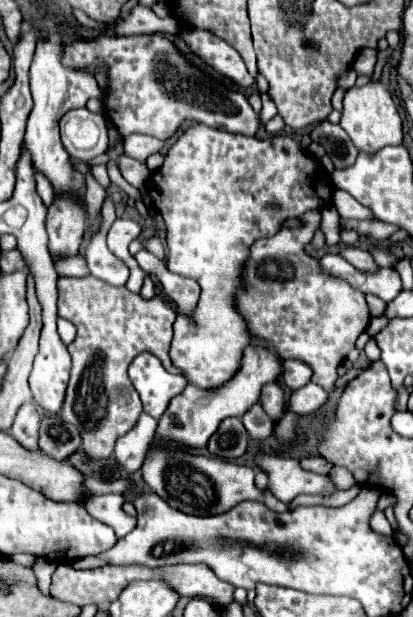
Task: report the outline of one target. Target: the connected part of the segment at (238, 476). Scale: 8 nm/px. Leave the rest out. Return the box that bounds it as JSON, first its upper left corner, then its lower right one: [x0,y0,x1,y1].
[142,449,284,515]

